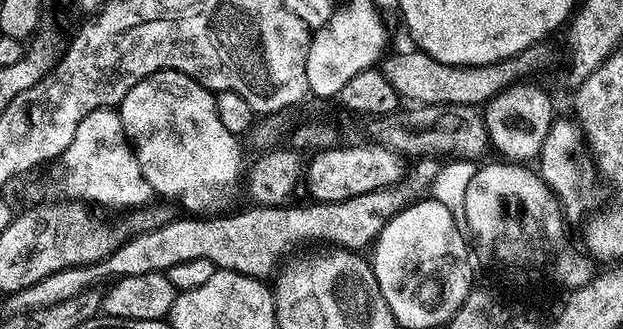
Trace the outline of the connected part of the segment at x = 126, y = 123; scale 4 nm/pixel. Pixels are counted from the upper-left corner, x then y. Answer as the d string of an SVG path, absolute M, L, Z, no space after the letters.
M173 69L158 71L146 79L142 79L142 83L138 83L138 87L130 87L130 91L126 91L126 99L120 101L118 112L120 114L120 122L124 128L124 135L128 139L128 144L132 147L134 161L135 164L138 163L136 167L143 182L146 185L148 183L160 195L180 199L181 203L187 208L185 209L187 212L202 213L209 210L206 208L215 201L216 197L237 179L239 173L241 176L245 161L243 155L240 154L240 145L236 142L239 141L237 134L226 131L226 126L218 119L216 98L213 90L208 89L204 85L200 85L193 77L188 77L184 73L179 73Z

